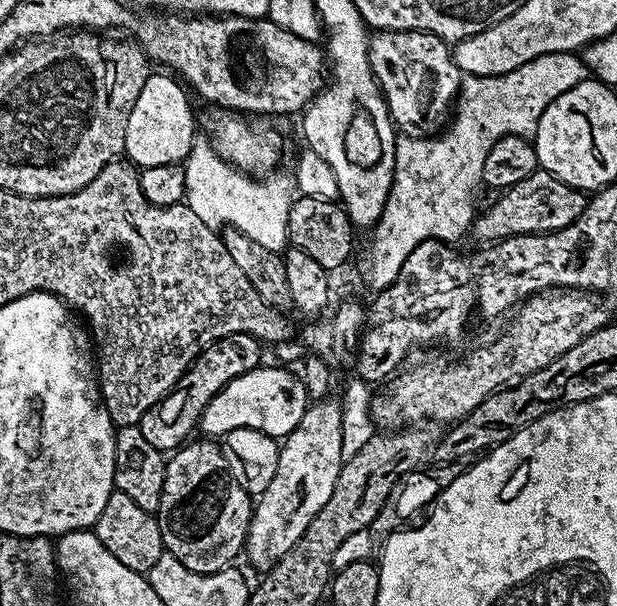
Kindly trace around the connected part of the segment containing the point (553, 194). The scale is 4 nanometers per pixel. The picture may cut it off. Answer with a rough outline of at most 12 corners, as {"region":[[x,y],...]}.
{"region":[[542,170],[473,221],[479,242],[556,232],[588,197]]}

